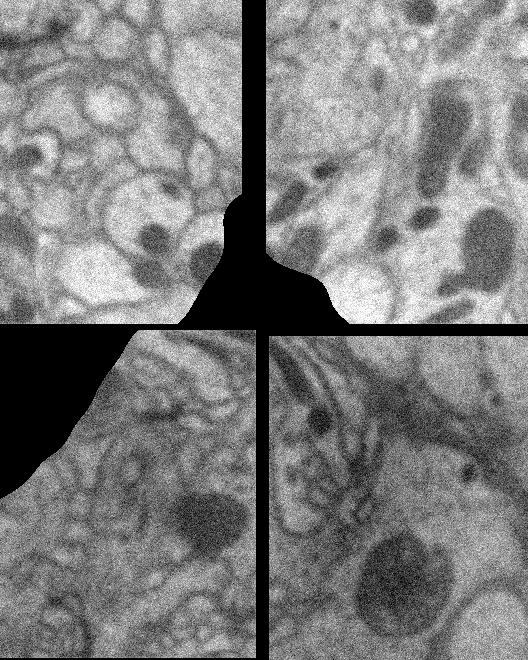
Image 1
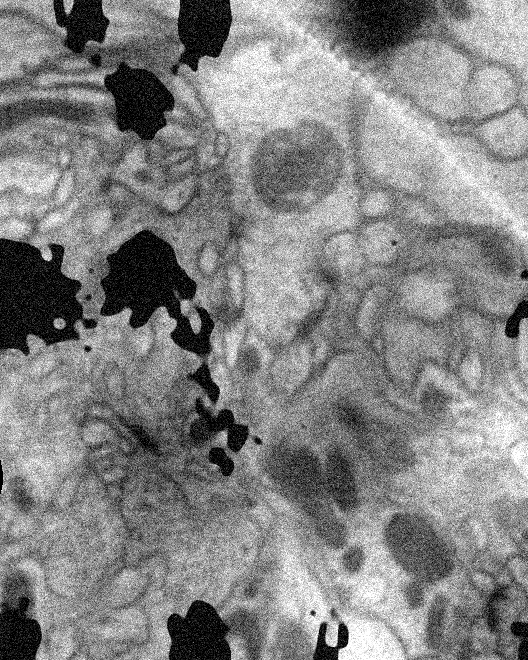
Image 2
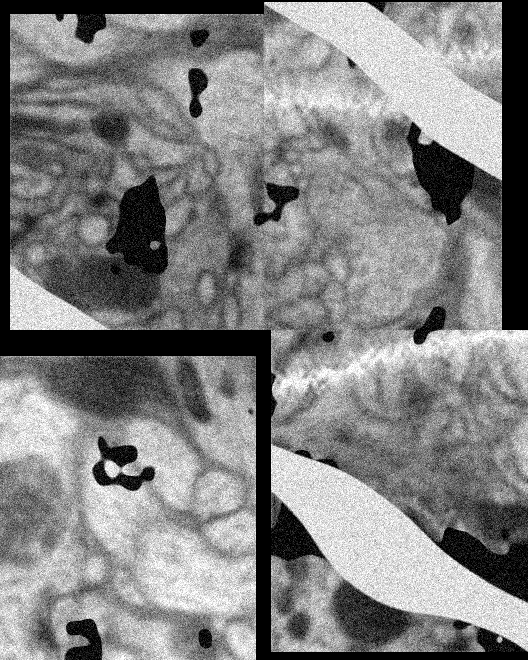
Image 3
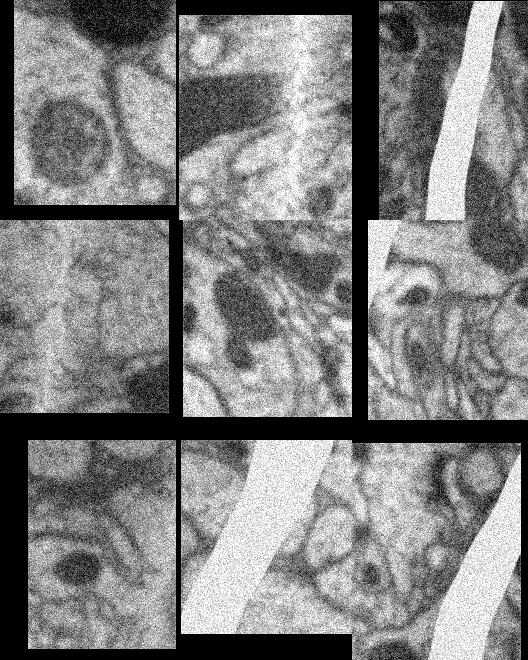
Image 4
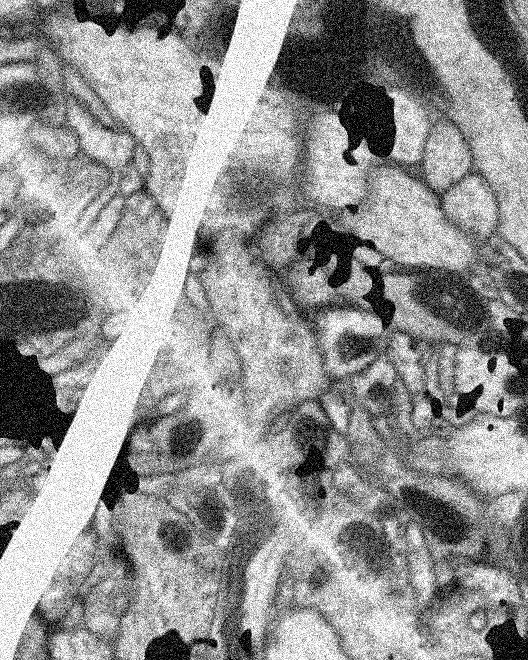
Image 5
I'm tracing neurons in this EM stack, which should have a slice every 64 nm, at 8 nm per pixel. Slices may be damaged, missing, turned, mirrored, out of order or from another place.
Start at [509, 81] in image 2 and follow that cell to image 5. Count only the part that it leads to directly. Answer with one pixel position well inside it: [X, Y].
[445, 155]

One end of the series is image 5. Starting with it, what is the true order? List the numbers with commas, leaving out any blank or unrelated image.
5, 4, 3, 2, 1

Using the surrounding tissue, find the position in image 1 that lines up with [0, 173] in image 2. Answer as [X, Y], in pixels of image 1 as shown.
[195, 355]

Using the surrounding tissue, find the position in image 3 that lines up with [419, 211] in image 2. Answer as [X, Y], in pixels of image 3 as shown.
[134, 587]

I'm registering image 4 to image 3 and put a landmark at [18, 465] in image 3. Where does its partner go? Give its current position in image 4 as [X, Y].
[60, 102]

